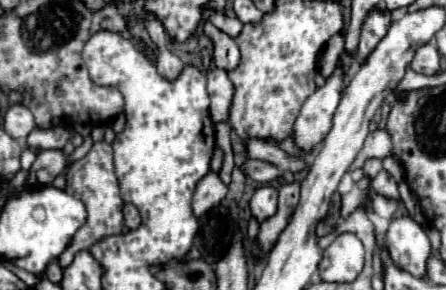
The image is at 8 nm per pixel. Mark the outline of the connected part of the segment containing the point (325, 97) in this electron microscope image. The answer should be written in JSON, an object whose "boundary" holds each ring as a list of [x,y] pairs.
{"boundary":[[[338,66],[336,74],[326,80],[302,106],[296,122],[294,122],[294,144],[304,152],[310,154],[314,148],[322,144],[328,130],[332,128],[332,116],[338,108],[340,96],[344,88],[344,74]]]}

